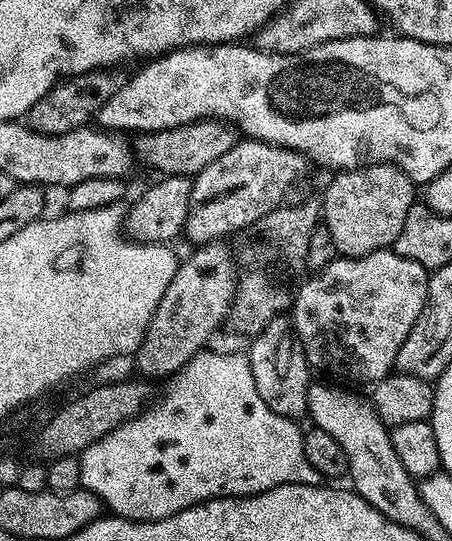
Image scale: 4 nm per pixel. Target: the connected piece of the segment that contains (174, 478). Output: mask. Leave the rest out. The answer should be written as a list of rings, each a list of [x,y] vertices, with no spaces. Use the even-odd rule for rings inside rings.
[[[209,351],[196,352],[181,367],[180,372],[172,377],[173,389],[161,401],[158,399],[141,415],[136,416],[133,420],[123,422],[118,428],[111,430],[111,434],[99,438],[99,442],[87,446],[79,453],[81,488],[100,498],[102,505],[112,515],[122,516],[124,520],[162,520],[171,514],[179,514],[179,510],[187,510],[191,506],[202,504],[205,500],[218,500],[221,496],[254,496],[284,484],[320,485],[322,483],[323,478],[319,474],[319,470],[315,470],[315,466],[311,466],[311,462],[307,462],[307,454],[303,450],[303,442],[305,441],[303,428],[297,425],[300,423],[296,419],[275,414],[275,410],[271,410],[267,406],[267,402],[263,402],[263,398],[259,398],[259,390],[255,390],[255,378],[251,374],[248,359],[244,355],[236,356],[233,352]]]

